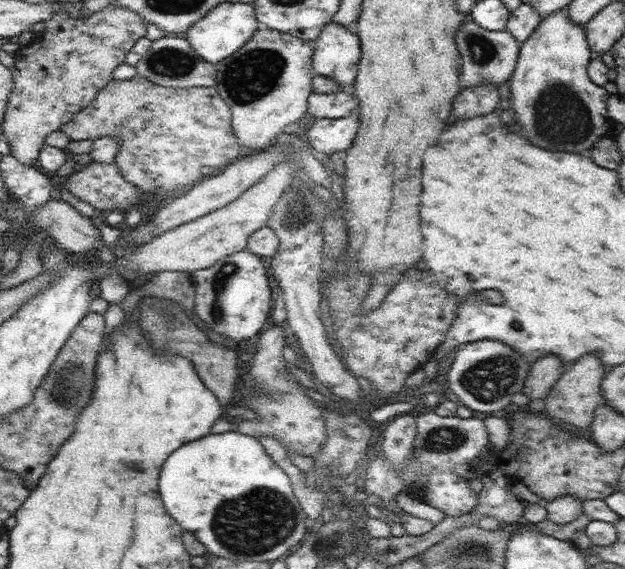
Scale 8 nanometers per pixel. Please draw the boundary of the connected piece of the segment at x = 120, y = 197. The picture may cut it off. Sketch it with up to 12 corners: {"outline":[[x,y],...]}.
{"outline":[[115,161],[89,163],[65,183],[104,214],[123,212],[142,191]]}

